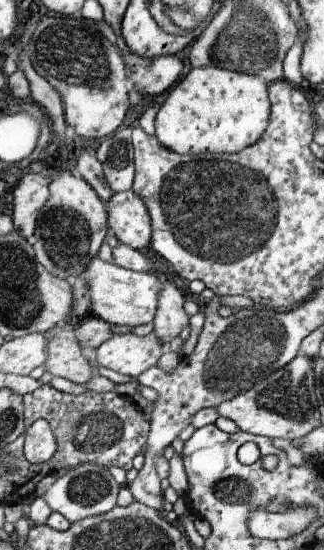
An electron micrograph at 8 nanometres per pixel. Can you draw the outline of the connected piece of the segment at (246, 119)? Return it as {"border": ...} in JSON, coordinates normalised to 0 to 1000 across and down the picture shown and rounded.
{"border":[[[676,120],[590,124],[574,142],[534,158],[512,184],[497,189],[478,215],[478,245],[537,276],[565,282],[614,278],[731,278],[793,260],[830,233],[830,160],[784,133],[750,133]]]}

